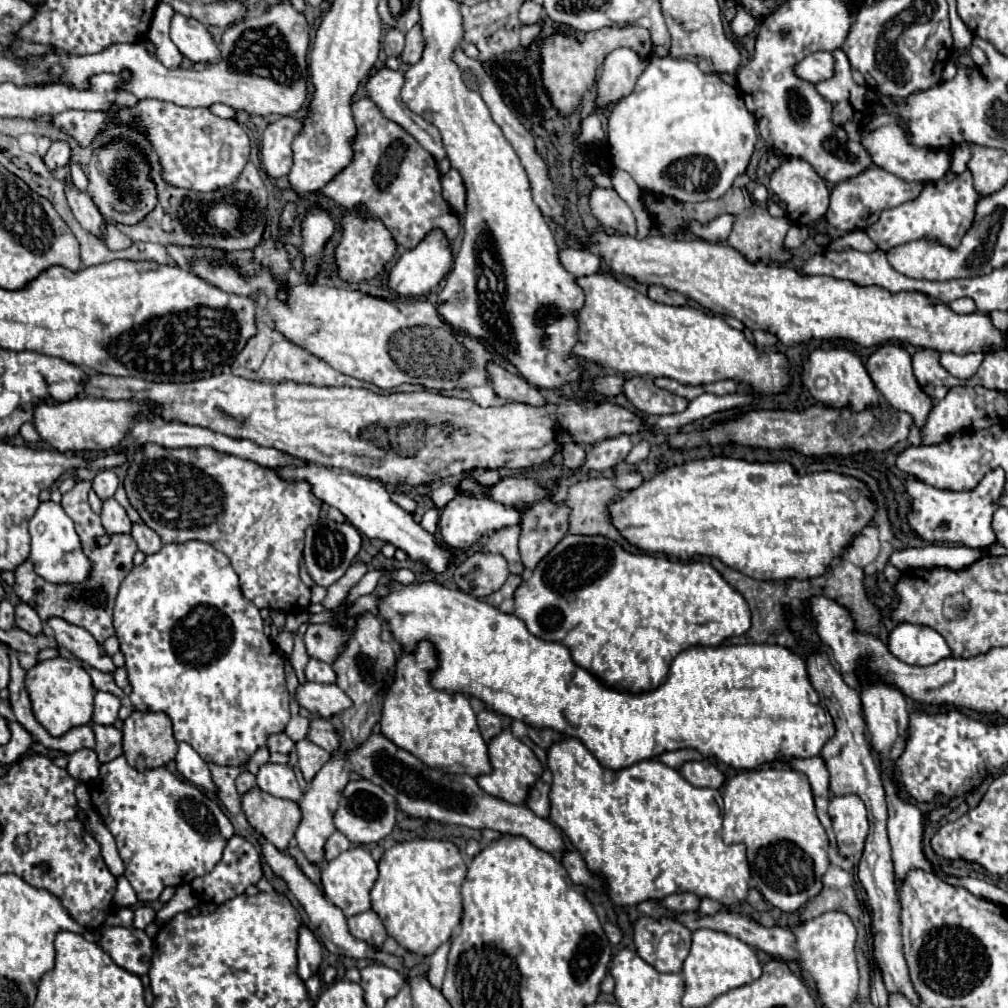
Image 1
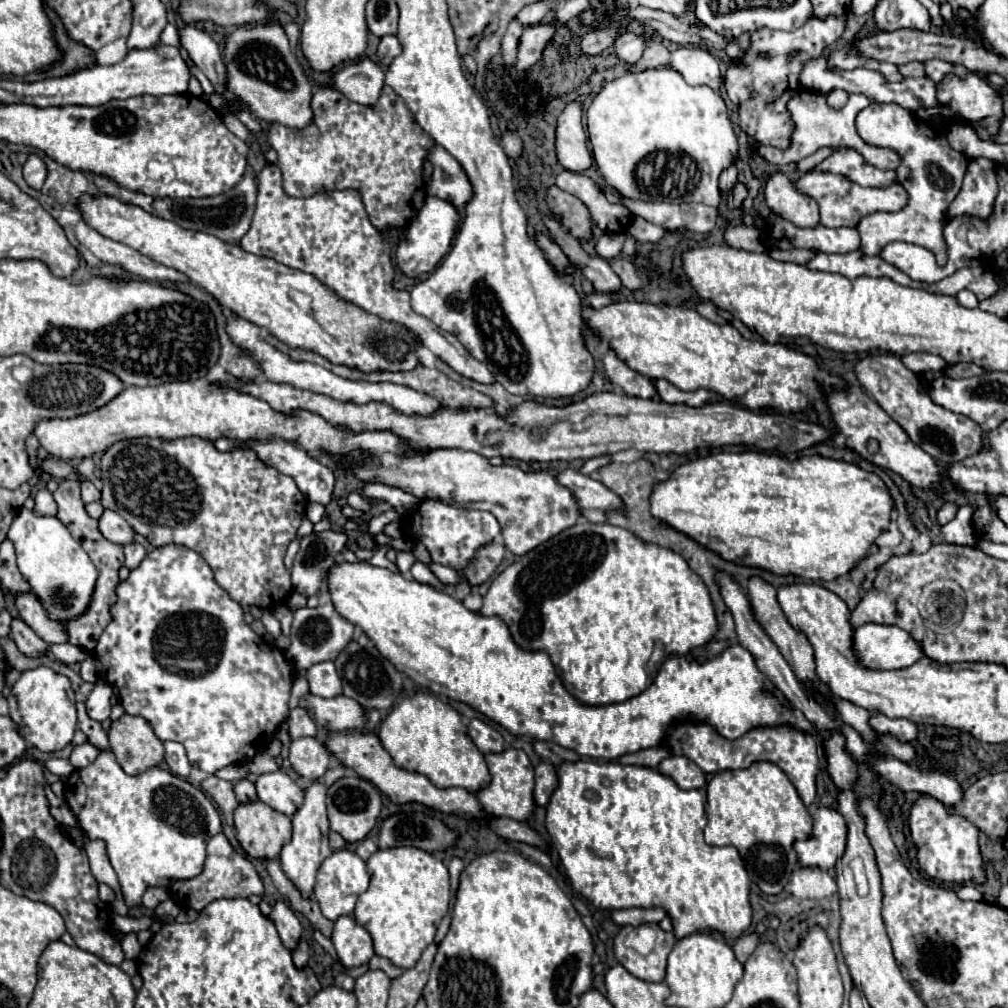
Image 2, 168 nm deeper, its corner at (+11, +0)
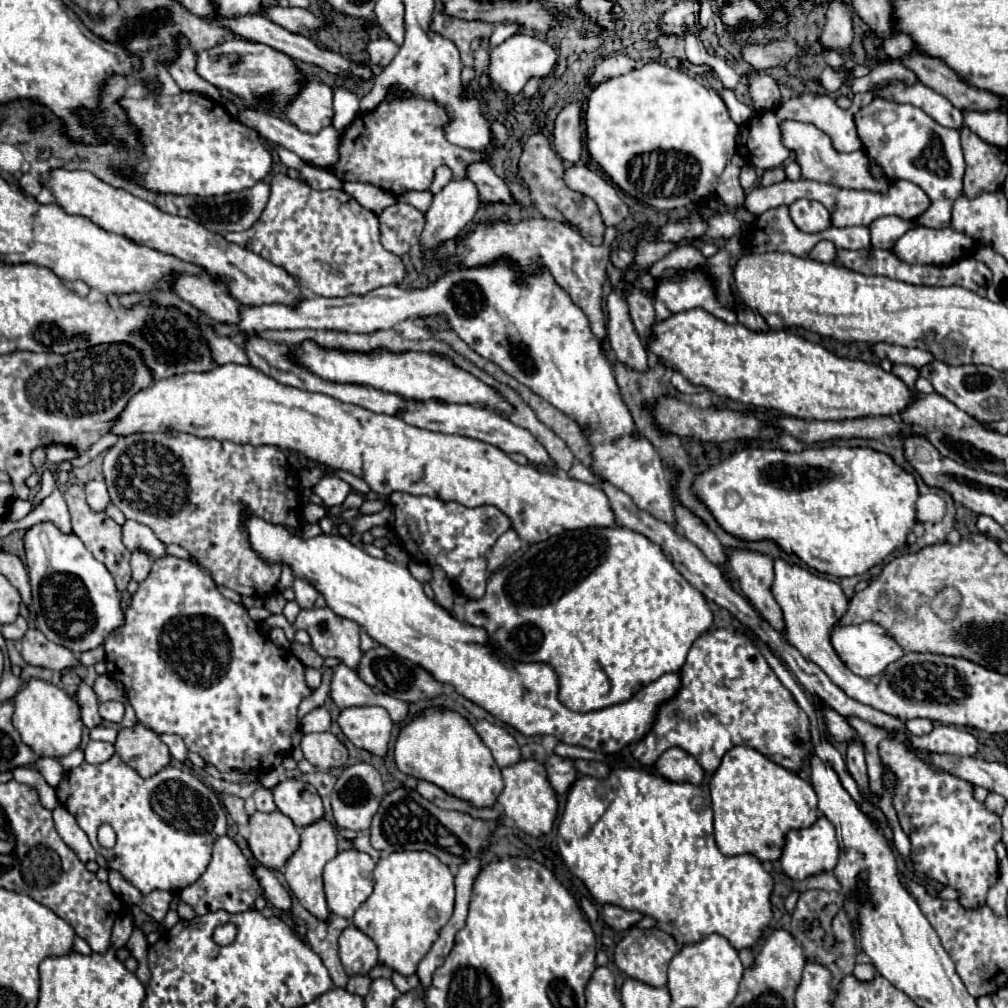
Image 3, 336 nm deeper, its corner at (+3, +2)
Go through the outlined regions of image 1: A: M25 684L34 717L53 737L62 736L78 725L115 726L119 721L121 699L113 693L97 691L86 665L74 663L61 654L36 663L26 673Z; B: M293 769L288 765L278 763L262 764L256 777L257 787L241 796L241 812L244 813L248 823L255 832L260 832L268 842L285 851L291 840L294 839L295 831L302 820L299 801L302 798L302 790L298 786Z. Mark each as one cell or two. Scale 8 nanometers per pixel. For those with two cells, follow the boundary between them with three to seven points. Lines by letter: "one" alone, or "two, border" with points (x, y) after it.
A: two, border (97, 691), (93, 698), (92, 722)
B: two, border (257, 786), (275, 796), (290, 798), (298, 802)

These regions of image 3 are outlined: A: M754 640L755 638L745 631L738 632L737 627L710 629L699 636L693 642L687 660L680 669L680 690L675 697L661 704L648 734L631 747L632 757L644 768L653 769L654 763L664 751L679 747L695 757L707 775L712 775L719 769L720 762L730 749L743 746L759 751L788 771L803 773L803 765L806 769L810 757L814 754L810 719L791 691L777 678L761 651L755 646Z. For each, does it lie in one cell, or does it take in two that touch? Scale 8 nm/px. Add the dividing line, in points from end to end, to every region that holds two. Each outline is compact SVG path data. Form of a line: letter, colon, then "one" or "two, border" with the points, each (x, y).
A: one

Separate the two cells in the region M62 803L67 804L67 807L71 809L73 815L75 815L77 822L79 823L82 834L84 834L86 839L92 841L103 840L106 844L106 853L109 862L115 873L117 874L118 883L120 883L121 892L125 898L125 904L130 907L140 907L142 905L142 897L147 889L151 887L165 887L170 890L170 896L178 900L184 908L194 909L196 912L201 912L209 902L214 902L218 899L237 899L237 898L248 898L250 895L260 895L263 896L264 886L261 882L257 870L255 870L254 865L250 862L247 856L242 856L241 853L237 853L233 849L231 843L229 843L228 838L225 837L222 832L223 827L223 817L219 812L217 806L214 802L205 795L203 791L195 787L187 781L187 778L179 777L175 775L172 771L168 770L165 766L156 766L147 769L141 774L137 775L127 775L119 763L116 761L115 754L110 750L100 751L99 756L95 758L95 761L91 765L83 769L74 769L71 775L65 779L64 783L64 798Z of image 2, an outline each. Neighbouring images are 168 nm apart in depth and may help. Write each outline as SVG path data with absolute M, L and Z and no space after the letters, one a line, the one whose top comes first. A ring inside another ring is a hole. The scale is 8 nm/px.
M110 750L100 751L99 756L95 758L95 761L93 761L91 765L83 769L74 769L71 772L71 775L65 779L64 798L62 803L67 804L67 807L71 809L71 812L75 815L77 822L81 827L82 834L84 834L86 839L92 841L103 840L104 844L106 844L107 858L117 874L118 883L120 883L120 889L128 908L140 907L142 905L143 894L145 894L145 891L151 887L165 887L169 889L175 882L183 881L185 879L193 879L193 877L197 877L197 875L201 874L206 859L207 842L209 842L209 839L211 839L213 835L222 832L223 827L223 817L221 817L221 813L217 806L215 806L214 802L210 800L208 795L205 795L200 788L189 783L187 778L175 775L175 773L168 770L165 766L151 767L151 769L147 769L147 771L134 776L127 775L127 773L121 769L119 763L117 763L115 754Z
M219 832L217 835L213 835L207 842L203 872L197 875L197 877L193 877L193 879L185 879L173 883L169 890L170 896L178 900L184 908L201 912L209 902L214 902L214 900L221 898L248 898L254 894L263 896L264 886L257 870L255 870L254 865L247 856L237 853L224 833Z

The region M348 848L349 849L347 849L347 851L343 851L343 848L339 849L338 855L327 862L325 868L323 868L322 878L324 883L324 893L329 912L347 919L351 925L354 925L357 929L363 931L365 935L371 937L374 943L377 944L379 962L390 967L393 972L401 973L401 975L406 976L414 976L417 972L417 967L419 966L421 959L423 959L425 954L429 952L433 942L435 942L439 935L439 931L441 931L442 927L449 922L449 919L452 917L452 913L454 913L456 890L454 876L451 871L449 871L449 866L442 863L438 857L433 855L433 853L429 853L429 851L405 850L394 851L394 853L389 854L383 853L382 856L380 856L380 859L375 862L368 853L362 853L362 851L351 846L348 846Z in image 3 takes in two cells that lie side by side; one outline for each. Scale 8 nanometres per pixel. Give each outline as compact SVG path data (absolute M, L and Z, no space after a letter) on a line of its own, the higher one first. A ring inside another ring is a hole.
M348 846L347 851L339 849L338 855L331 859L323 868L324 893L329 912L340 915L352 922L355 911L371 896L374 889L375 860L368 853L362 853L354 847Z
M422 850L382 854L374 869L374 889L354 913L351 925L377 944L379 962L401 975L414 976L439 931L454 913L455 884L449 866Z

